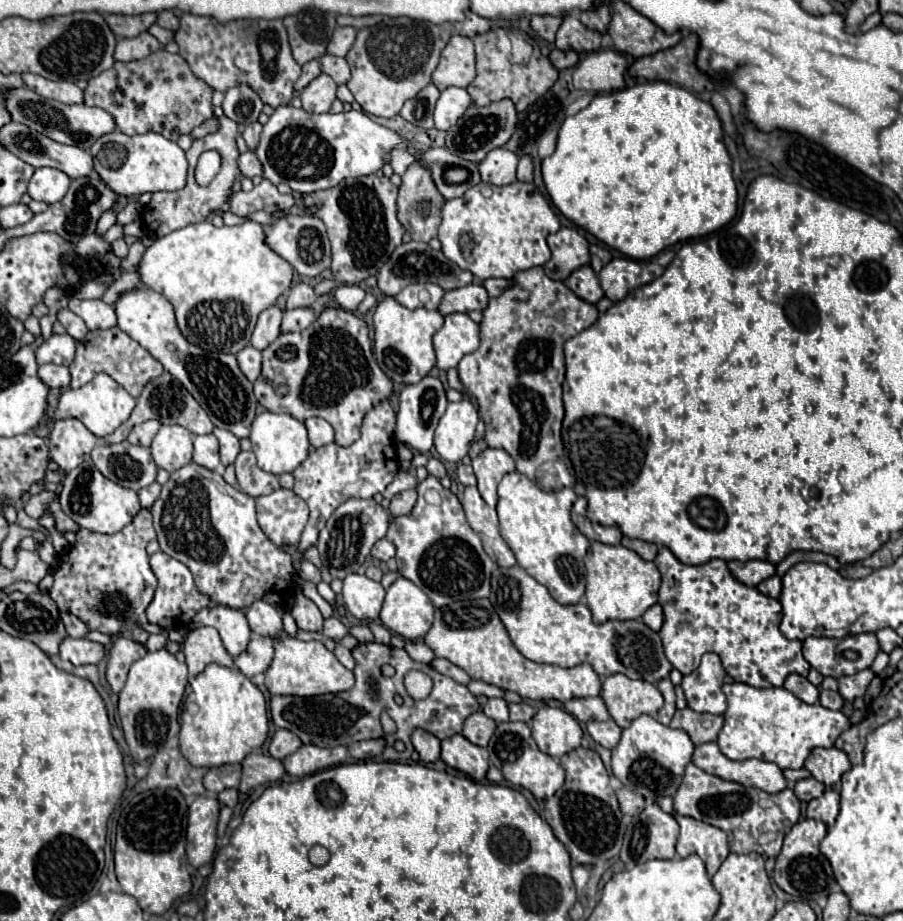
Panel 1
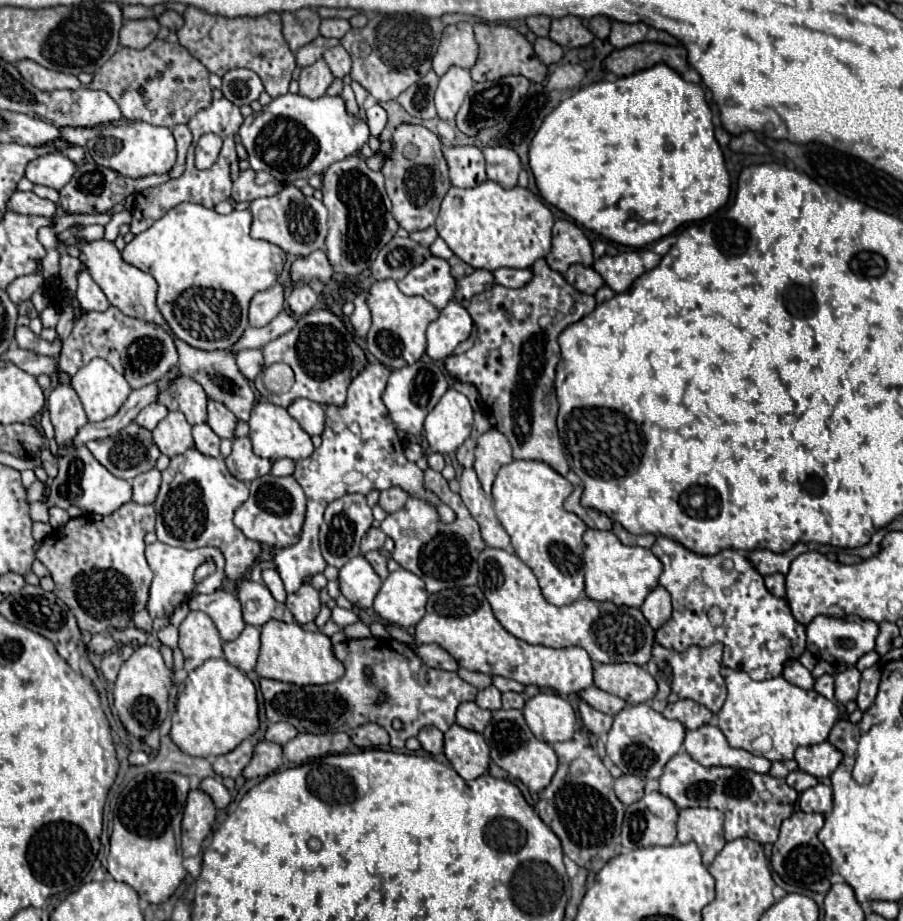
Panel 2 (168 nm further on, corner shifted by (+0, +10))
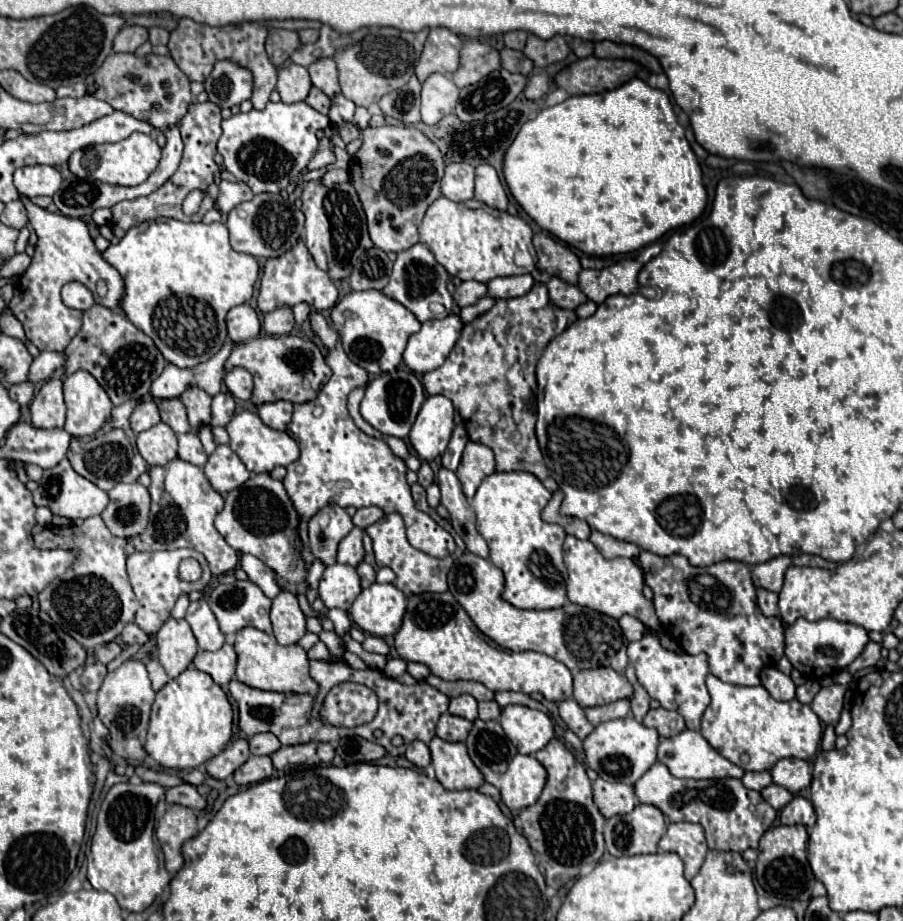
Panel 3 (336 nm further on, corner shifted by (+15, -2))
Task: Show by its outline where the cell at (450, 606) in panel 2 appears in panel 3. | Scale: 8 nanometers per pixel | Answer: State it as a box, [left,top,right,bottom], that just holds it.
[396,592,572,702]

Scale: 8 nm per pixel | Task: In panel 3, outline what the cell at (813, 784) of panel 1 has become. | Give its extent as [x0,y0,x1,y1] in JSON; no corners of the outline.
[760,784,794,810]

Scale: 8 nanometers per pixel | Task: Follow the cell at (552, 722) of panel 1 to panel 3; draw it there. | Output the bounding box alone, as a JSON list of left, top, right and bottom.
[500,706,554,754]

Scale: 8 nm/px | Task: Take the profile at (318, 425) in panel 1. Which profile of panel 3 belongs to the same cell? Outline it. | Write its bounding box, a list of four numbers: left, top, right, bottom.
[258,400,294,432]

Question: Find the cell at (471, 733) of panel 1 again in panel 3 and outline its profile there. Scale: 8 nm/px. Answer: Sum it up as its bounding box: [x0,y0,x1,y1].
[436,712,472,742]

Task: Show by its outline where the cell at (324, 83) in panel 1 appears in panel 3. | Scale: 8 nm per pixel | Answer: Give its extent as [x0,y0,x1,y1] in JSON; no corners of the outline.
[276,64,312,104]

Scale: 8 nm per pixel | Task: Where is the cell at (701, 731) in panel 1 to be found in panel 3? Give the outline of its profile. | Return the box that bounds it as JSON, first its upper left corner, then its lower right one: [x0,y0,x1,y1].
[642,708,686,738]

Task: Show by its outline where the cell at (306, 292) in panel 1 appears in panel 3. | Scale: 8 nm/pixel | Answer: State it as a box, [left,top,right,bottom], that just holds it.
[264,306,296,336]

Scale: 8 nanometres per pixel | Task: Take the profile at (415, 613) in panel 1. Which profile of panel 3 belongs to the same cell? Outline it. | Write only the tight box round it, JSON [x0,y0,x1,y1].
[350,584,406,636]

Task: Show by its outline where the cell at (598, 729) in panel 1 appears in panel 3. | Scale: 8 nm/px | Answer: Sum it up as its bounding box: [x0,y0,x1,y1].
[558,700,594,740]

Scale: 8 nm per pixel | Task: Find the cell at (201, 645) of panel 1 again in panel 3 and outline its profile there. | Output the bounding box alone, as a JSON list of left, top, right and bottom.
[156,620,198,678]

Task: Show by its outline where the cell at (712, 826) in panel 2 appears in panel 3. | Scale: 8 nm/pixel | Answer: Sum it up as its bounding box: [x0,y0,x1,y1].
[660,822,708,880]

